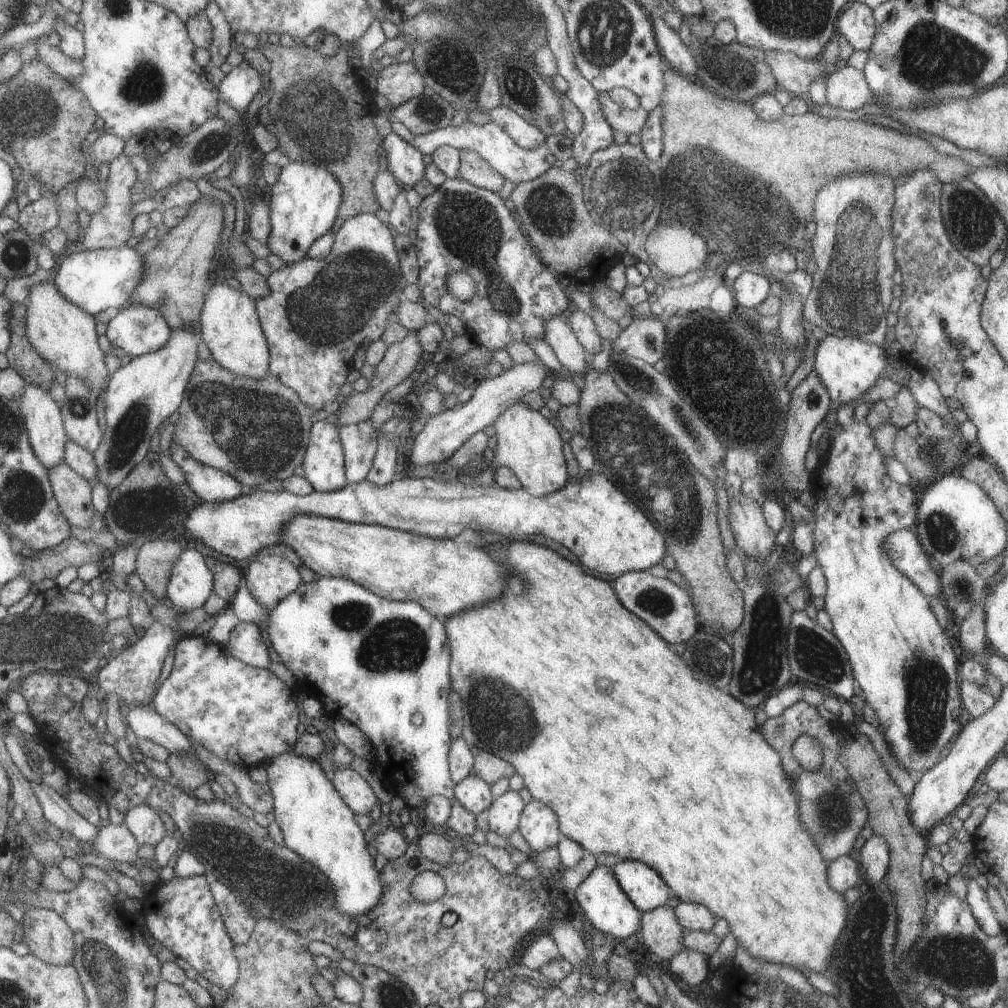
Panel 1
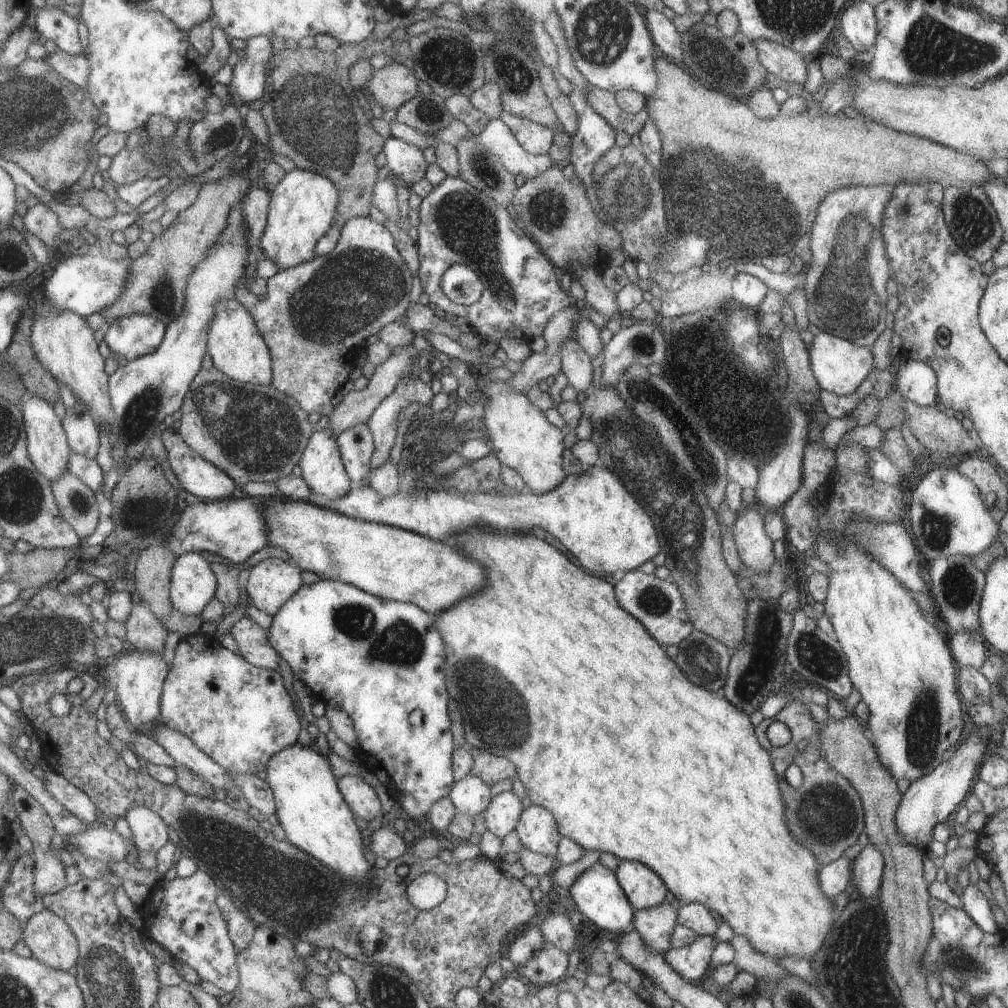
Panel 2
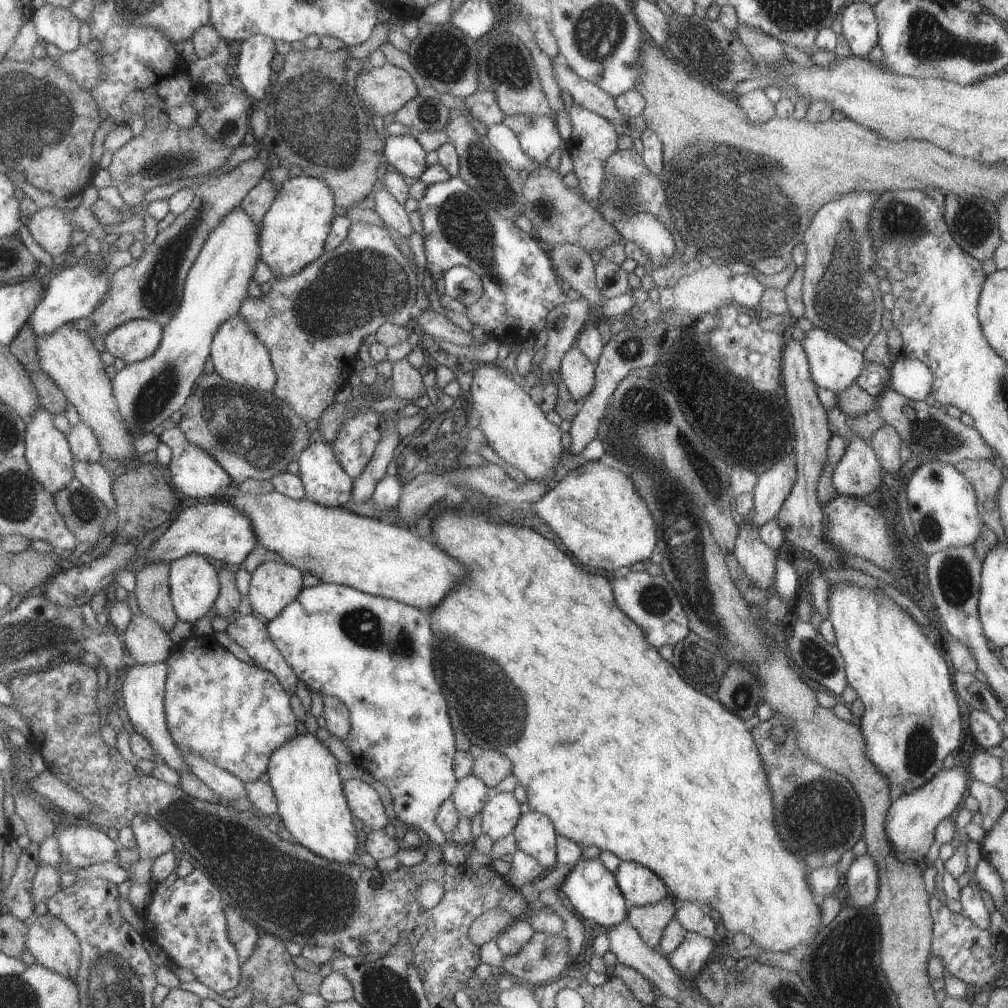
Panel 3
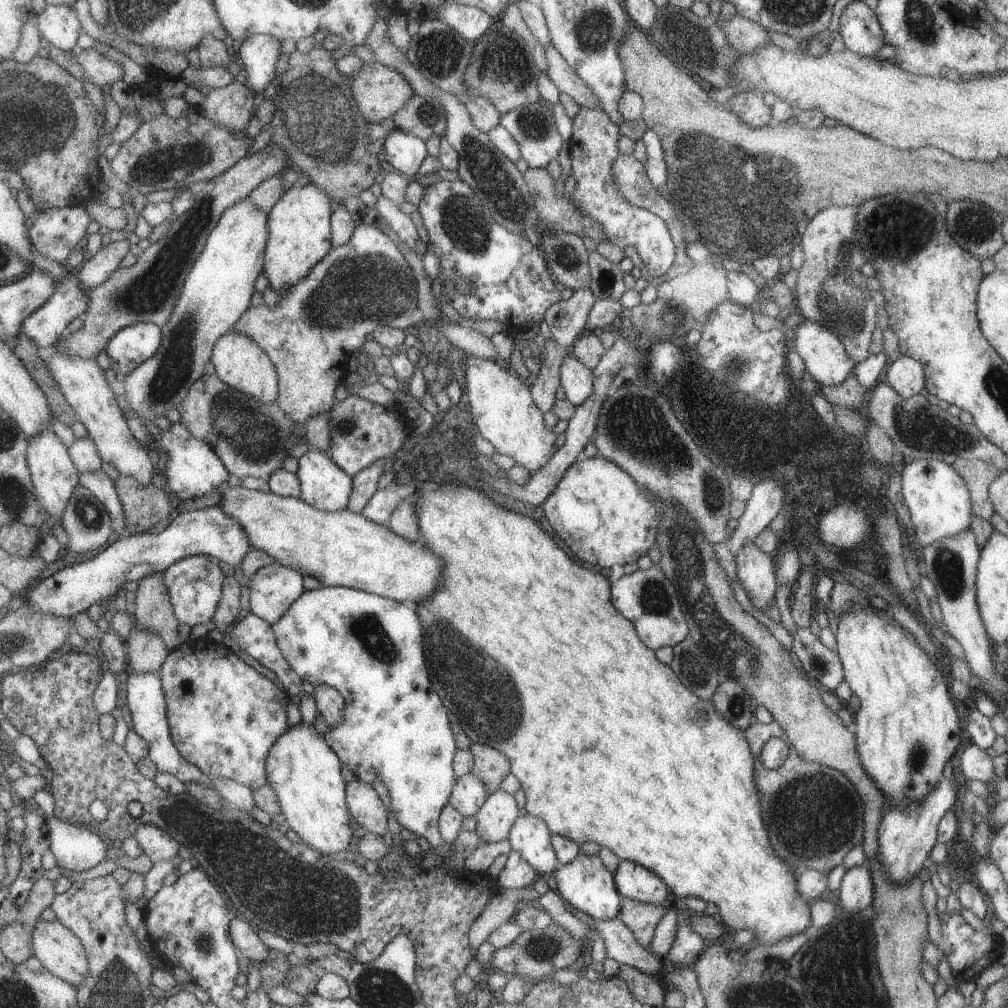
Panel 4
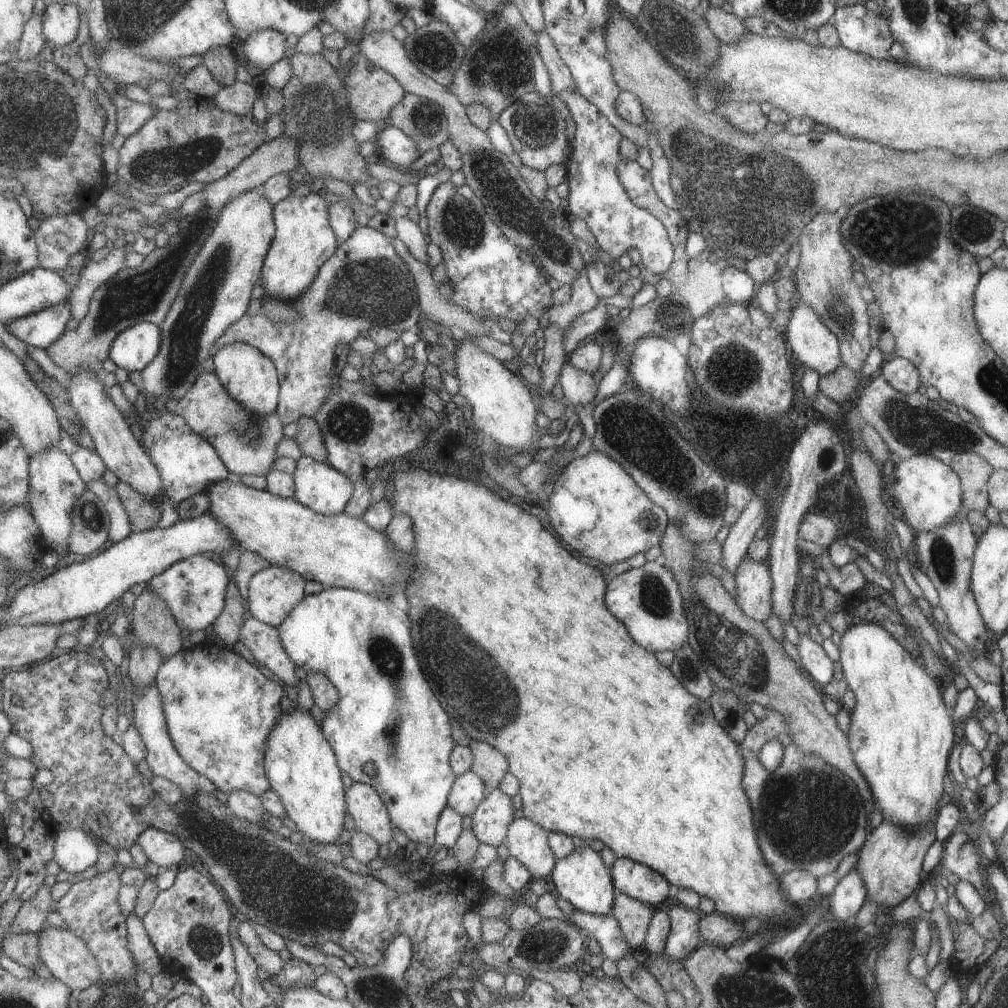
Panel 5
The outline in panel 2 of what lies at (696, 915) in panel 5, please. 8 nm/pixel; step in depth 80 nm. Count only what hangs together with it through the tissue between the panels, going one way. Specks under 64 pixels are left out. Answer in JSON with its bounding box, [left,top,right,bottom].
[662,935,717,982]

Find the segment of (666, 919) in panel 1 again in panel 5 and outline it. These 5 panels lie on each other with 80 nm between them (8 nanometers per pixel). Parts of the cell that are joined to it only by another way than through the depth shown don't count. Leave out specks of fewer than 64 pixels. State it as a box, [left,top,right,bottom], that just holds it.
[609,891,655,950]

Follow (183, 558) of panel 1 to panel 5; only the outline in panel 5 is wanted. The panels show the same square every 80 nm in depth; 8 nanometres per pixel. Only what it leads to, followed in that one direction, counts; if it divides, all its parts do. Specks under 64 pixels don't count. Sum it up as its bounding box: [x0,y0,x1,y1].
[147,554,228,632]

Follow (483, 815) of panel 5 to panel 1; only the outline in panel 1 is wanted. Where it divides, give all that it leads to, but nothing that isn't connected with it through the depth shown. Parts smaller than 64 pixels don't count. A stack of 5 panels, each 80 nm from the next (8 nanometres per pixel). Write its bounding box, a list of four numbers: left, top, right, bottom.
[485,789,523,837]

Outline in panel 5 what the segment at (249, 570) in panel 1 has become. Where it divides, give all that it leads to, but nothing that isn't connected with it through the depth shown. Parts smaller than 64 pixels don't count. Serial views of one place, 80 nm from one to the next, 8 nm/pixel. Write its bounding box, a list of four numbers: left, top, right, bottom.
[245,565,305,627]

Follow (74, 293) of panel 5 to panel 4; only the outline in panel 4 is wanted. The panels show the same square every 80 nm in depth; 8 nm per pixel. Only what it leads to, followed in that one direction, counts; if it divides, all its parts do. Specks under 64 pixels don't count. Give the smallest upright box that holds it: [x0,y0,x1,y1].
[75,239,129,294]

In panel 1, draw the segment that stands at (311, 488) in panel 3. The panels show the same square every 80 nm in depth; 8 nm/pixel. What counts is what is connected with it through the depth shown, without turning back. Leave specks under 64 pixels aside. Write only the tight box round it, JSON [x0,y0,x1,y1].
[302,421,346,492]

